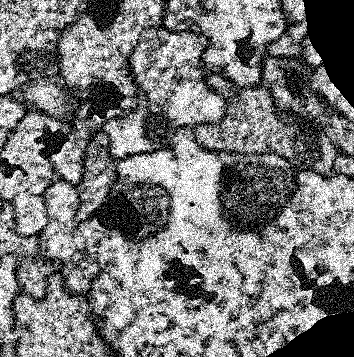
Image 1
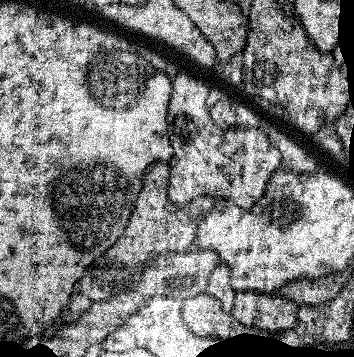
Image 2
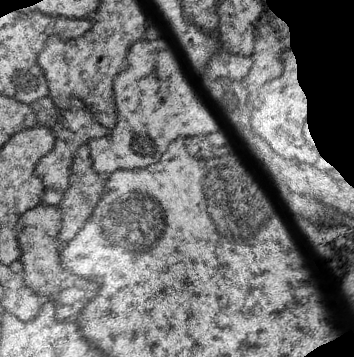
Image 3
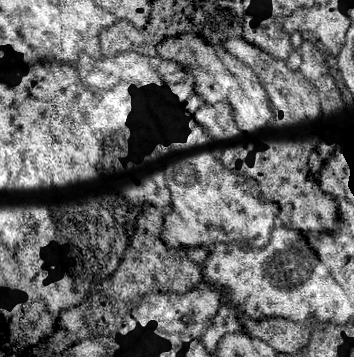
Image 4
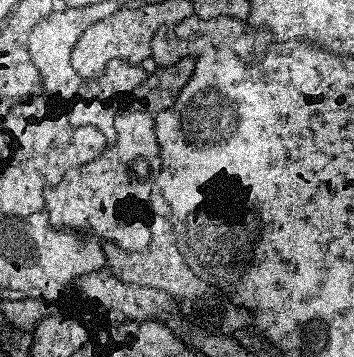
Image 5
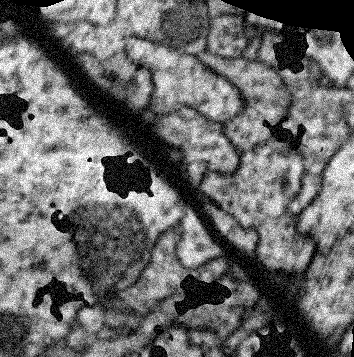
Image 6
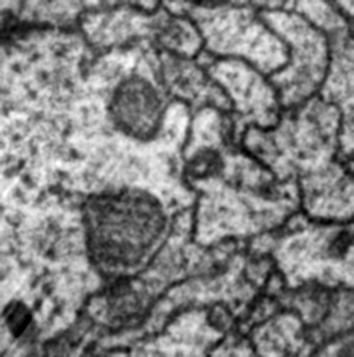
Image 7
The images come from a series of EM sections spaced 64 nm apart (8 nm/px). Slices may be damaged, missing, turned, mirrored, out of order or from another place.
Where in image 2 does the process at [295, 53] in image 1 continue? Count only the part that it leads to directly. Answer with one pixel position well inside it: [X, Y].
[220, 286]

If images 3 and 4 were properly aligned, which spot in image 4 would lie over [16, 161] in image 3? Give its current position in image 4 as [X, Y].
[239, 96]

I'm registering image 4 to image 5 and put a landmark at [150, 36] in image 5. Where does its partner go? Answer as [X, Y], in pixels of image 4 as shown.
[199, 71]

